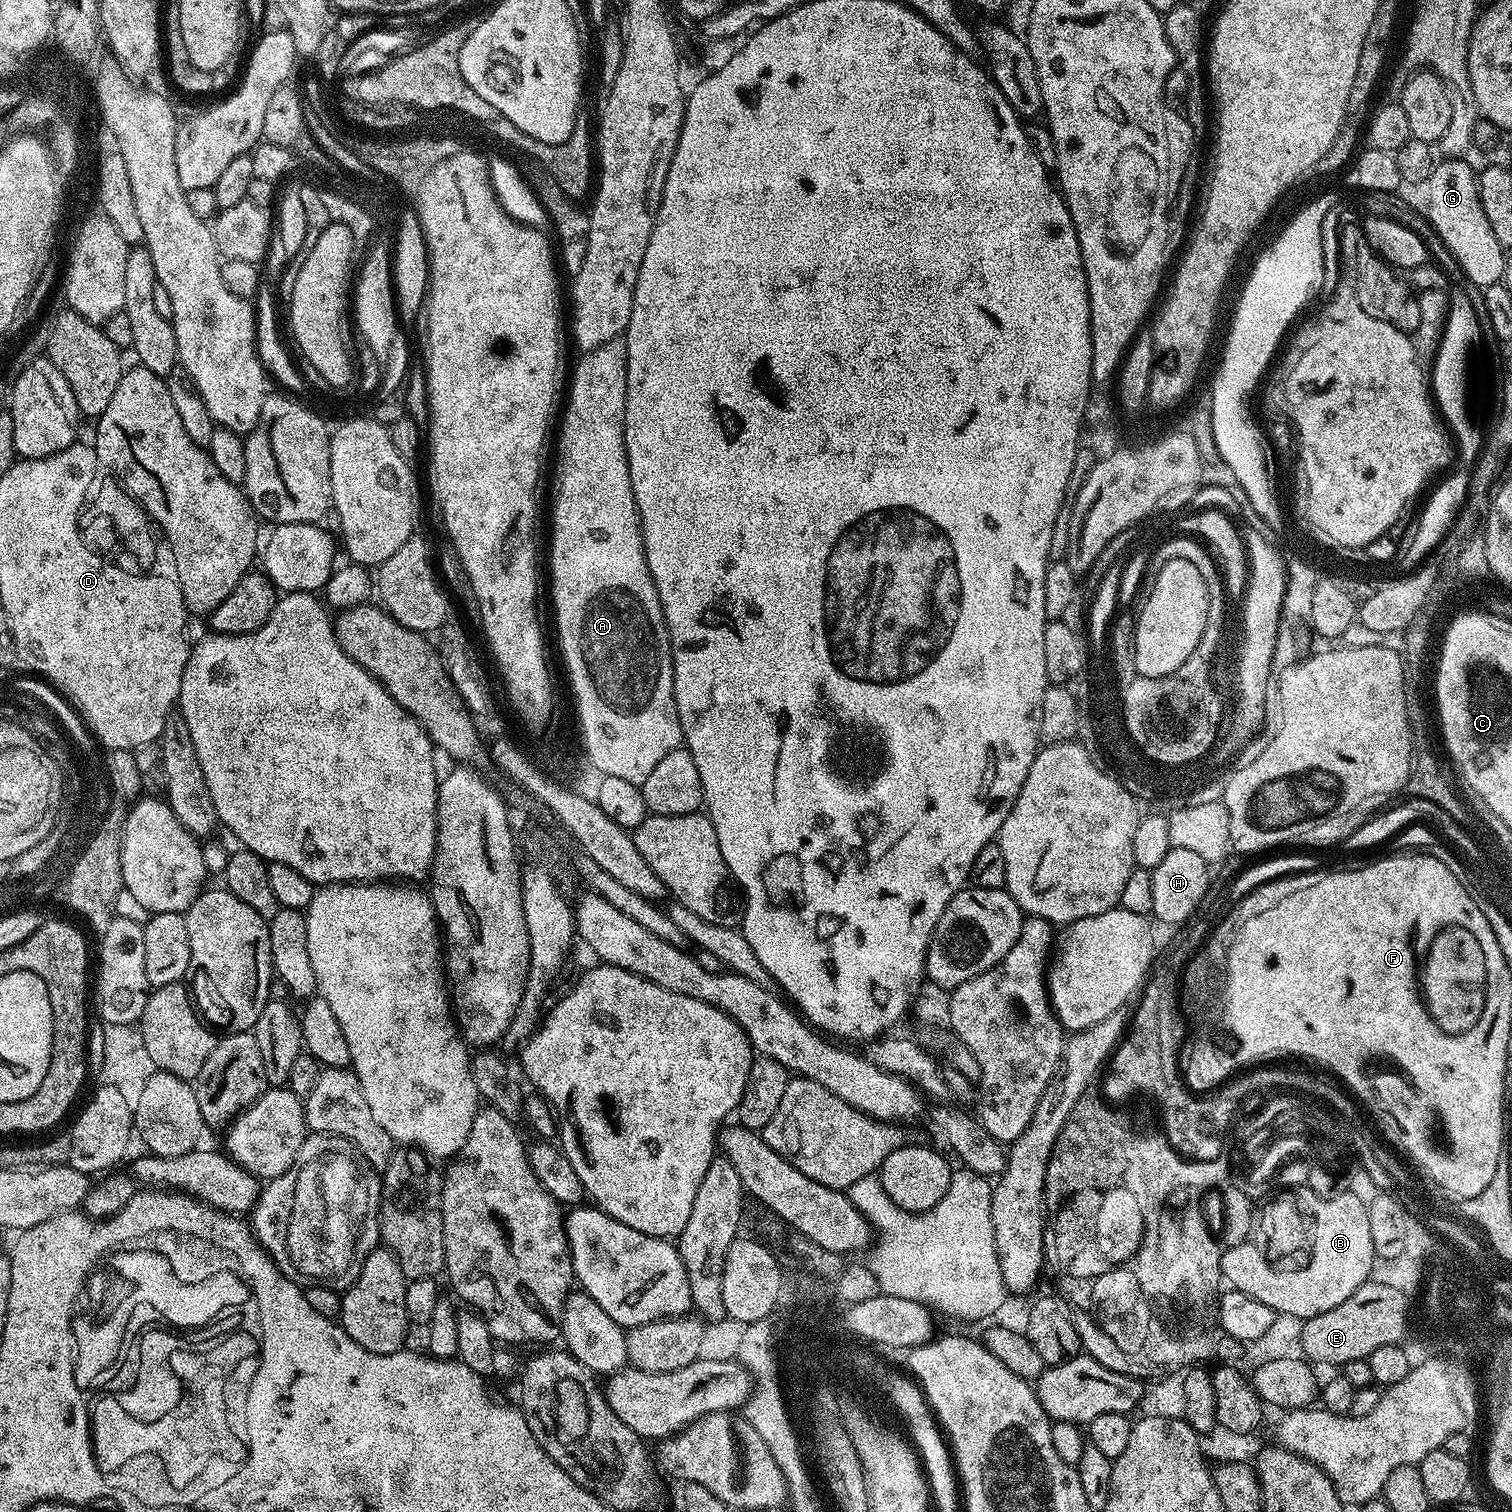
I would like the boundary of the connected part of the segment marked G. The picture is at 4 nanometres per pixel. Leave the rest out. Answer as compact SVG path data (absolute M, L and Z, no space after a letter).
M1444 158L1441 161L1433 167L1426 181L1426 219L1457 260L1468 284L1477 284L1480 290L1499 284L1503 278L1506 249L1498 246L1498 238L1494 238L1494 230L1490 230L1490 222L1486 222L1486 210L1482 210L1482 202L1478 198L1477 169L1472 169L1464 158Z

